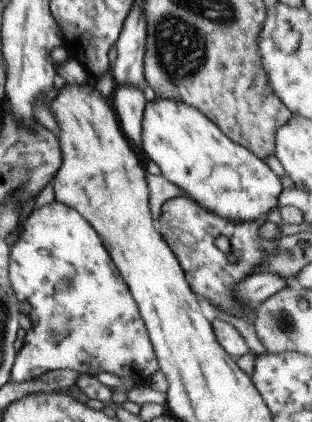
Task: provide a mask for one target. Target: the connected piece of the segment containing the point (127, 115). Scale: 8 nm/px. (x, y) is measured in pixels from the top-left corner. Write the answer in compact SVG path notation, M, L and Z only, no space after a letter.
M117 86L113 90L112 106L117 113L122 132L129 142L140 148L140 132L142 132L142 116L147 100L141 88L134 86Z

